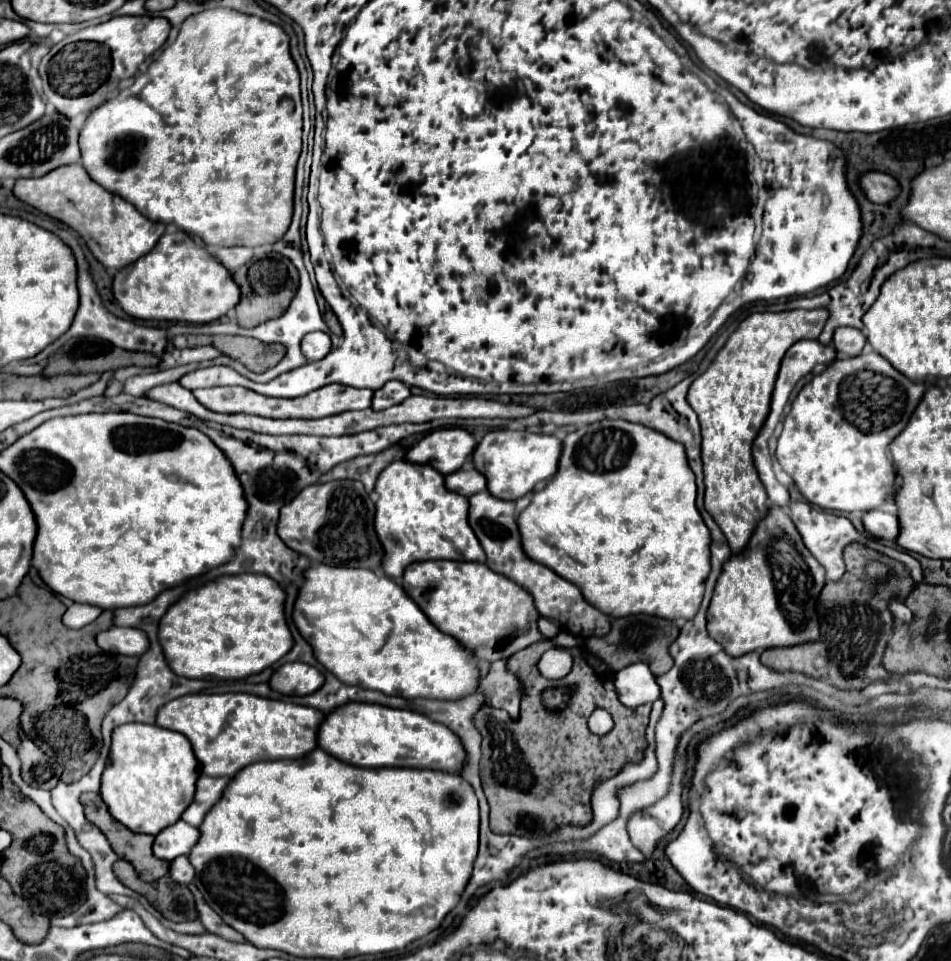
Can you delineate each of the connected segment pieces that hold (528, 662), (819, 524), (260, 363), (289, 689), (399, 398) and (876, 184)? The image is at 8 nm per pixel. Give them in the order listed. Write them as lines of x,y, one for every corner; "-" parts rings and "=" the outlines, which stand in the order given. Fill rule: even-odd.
534,642
534,646
528,646
526,650
520,650
518,654
512,654
512,658
506,660
506,670
512,672
520,680
522,688
522,700
520,700
520,718
512,720
506,710
482,704
478,712
474,714
474,726
482,734
482,758
480,758
480,778
482,788
490,804
490,828
496,834
518,834
536,838
542,834
548,834
556,830
562,824
588,824
592,820
592,808
590,808
590,794
600,778
610,778
618,774
618,770
628,762
642,756
642,750
646,746
644,730
648,726
648,714
650,704
626,708
618,702
616,690
614,690
614,674
608,670
606,662
600,658
594,658
584,648
572,648
574,654
574,668
572,672
562,680
548,680
544,678
536,664
540,656
552,648
552,642
-
568,686
574,690
566,710
558,714
550,714
546,706
540,700
542,690
546,688
558,688
-
594,708
604,708
614,718
614,730
606,736
596,736
588,730
588,716
594,712
=
790,502
788,506
788,512
790,512
790,518
792,522
796,524
798,532
802,534
802,540
806,544
806,548
814,554
814,558
826,568
826,580
840,580
846,572
846,566
844,566
844,560
842,560
842,552
848,544
852,542
860,542
860,544
866,544
868,548
874,548
898,562
902,562
908,570
910,570
910,576
914,582
922,582
922,570
920,570
920,562
916,558
912,558
908,552
902,552
902,550
896,550
896,548
888,548
888,546
882,546
876,538
870,538
866,534
860,534
854,530
852,522
848,518
842,518
842,516
834,516
834,514
828,514
828,512
822,512
814,506
810,506
808,502
=
210,336
210,346
218,348
224,356
242,362
252,372
266,372
286,354
282,344
264,344
244,336
=
286,662
270,678
270,688
282,694
306,696
316,692
324,682
324,676
310,664
=
390,380
380,390
374,392
372,408
374,410
384,410
384,408
390,408
390,406
396,406
396,404
404,402
408,396
410,396
410,388
404,382
=
866,170
858,176
858,184
864,192
864,196
870,202
876,204
888,204
890,200
896,198
898,194
898,182
886,174
886,172
878,172
878,170

